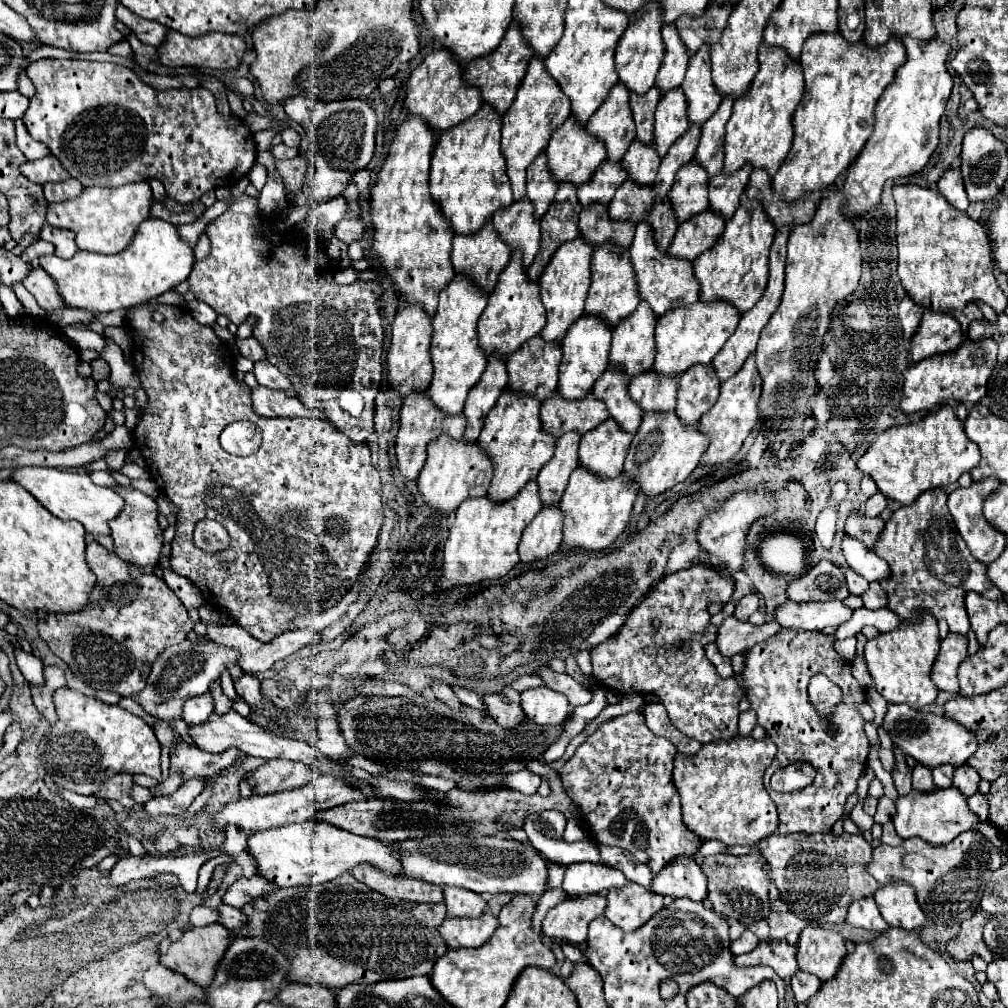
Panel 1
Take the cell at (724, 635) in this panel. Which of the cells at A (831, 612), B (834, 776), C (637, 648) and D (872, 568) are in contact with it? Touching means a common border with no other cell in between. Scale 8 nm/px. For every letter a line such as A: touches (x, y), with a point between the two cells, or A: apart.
A: touches (777, 622)
B: touches (763, 640)
C: touches (716, 634)
D: apart

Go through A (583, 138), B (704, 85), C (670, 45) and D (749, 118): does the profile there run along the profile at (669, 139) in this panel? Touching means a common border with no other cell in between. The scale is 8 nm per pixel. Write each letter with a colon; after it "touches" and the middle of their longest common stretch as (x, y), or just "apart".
A: apart
B: touches (686, 105)
C: touches (670, 90)
D: apart

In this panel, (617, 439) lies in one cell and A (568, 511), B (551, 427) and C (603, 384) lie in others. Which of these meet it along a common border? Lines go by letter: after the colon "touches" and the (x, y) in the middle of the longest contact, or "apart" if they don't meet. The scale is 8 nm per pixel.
A: touches (598, 477)
B: touches (595, 429)
C: touches (619, 427)

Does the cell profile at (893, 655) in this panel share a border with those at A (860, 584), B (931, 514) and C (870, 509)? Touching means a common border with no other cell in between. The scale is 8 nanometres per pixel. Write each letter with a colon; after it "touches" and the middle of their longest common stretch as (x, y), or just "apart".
A: apart
B: touches (922, 612)
C: apart

